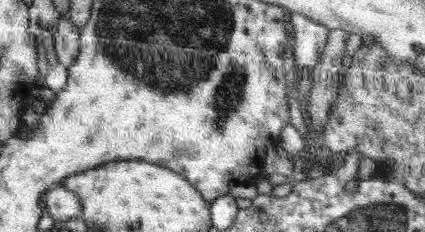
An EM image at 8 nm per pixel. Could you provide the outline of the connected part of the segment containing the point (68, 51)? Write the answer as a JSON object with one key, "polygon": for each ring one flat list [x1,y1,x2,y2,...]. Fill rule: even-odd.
{"polygon":[[65,16,61,17,55,25,54,50,59,58,59,63,68,69,78,59,82,31]]}

